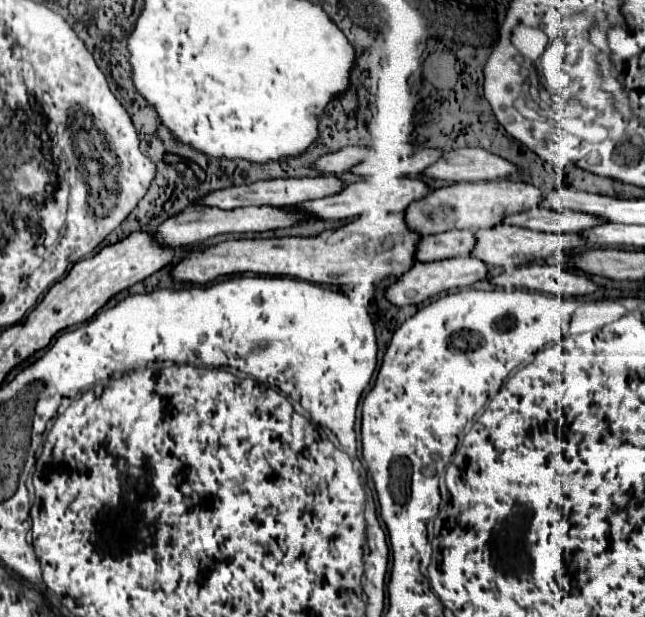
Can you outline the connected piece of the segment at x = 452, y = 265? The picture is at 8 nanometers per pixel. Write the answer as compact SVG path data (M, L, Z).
M458 256L458 258L428 262L428 264L416 262L416 266L412 270L408 270L398 282L394 282L386 290L386 296L396 306L420 304L420 302L424 302L424 300L428 300L428 298L432 298L432 296L436 296L440 292L454 290L454 288L464 288L464 286L472 286L472 284L484 280L486 274L488 274L488 266L484 262L478 262L478 258L472 258L472 256Z

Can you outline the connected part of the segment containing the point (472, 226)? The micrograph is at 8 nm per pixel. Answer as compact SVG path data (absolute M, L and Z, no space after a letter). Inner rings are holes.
M492 180L492 182L458 182L454 186L438 188L430 192L424 200L412 202L406 210L406 222L412 230L422 236L448 232L448 230L482 230L502 224L508 214L524 212L530 208L540 206L540 198L546 192L526 184L526 182L512 182L512 180Z

